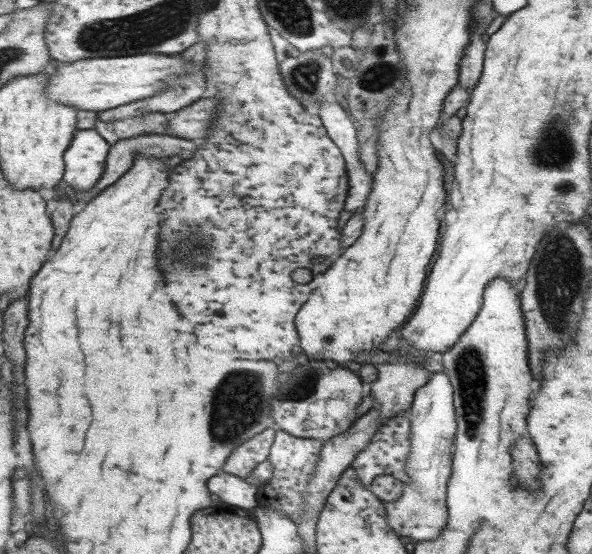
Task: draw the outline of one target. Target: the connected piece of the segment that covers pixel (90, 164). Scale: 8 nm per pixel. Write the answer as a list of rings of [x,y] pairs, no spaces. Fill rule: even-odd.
[[[85,129],[76,133],[76,139],[66,154],[68,163],[64,183],[79,191],[91,191],[108,171],[108,158],[112,142],[97,129]]]

